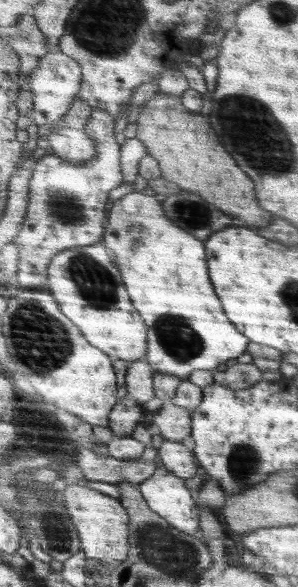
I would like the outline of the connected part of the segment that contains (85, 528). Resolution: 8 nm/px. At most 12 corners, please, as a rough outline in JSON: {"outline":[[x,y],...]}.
{"outline":[[71,485],[65,502],[84,550],[106,569],[130,554],[130,512]]}

